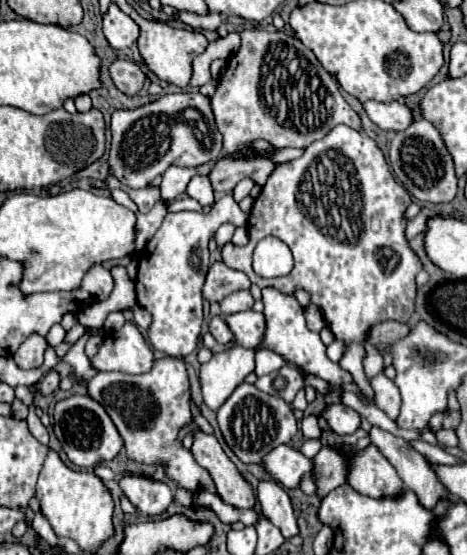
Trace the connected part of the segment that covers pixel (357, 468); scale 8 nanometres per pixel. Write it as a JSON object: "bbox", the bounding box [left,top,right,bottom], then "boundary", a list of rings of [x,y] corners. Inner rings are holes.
{"bbox":[345,446,405,500],"boundary":[[[345,446],[345,450],[351,454],[351,464],[349,464],[349,484],[371,498],[391,498],[397,500],[405,484],[397,476],[395,468],[391,462],[375,448],[367,446],[365,450],[353,450]]]}

